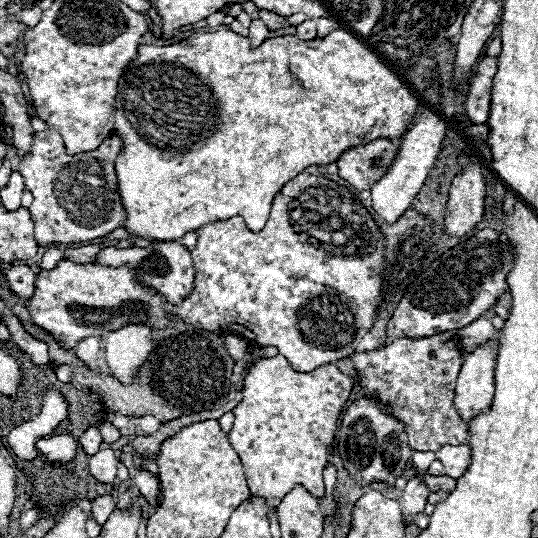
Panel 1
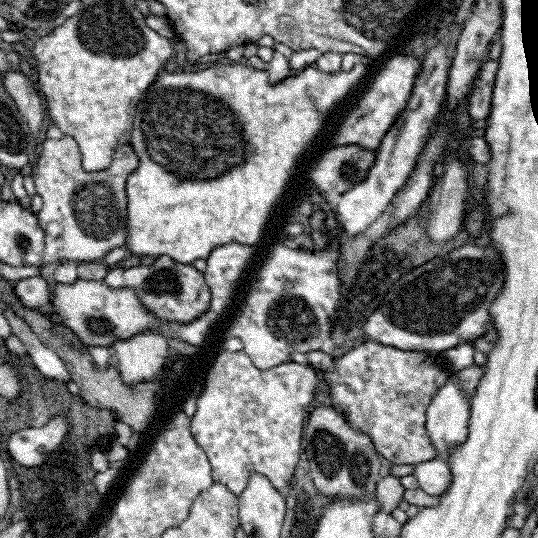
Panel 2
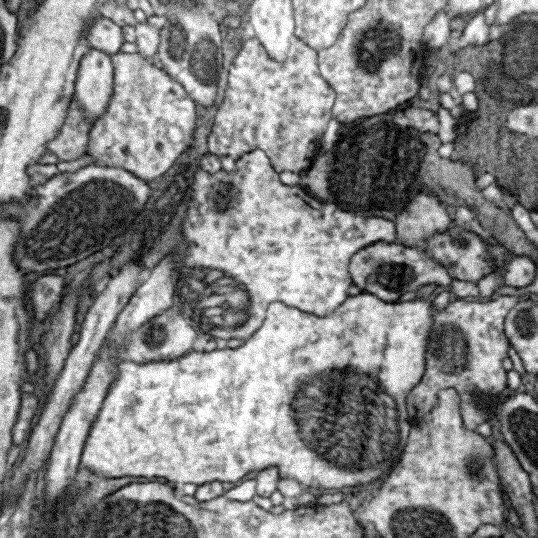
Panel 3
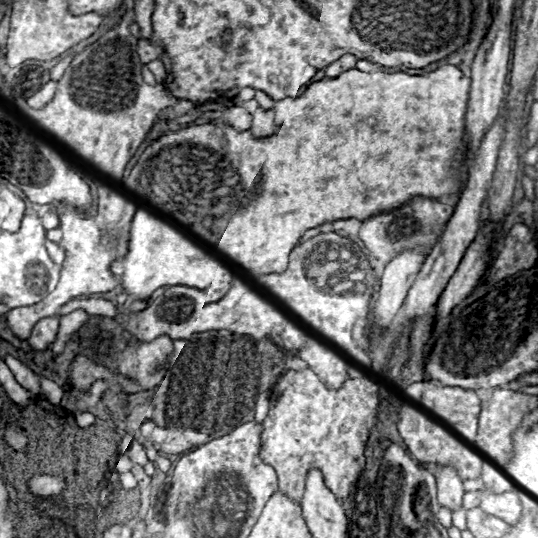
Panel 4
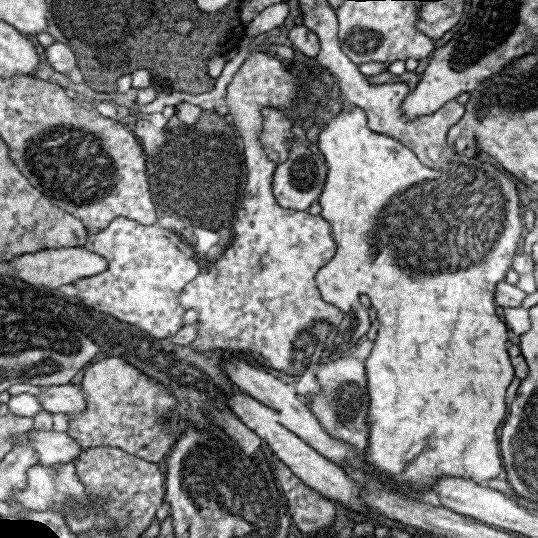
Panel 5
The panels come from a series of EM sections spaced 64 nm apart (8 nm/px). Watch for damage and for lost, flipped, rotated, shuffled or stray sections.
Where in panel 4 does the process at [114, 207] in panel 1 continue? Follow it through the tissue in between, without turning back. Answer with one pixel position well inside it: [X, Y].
[92, 244]

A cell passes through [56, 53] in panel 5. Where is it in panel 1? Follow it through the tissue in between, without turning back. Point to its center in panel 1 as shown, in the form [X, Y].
[103, 507]

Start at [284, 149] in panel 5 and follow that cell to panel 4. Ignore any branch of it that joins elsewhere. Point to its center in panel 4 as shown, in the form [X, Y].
[144, 361]

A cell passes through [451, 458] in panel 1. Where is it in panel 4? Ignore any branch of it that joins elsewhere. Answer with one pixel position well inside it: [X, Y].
[507, 506]

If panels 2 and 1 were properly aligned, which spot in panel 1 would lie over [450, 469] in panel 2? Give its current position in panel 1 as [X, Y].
[476, 452]

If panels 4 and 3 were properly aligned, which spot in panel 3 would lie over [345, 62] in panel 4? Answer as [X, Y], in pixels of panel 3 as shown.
[202, 496]

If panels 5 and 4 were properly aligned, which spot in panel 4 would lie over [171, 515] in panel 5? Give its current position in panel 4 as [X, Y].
[530, 374]

